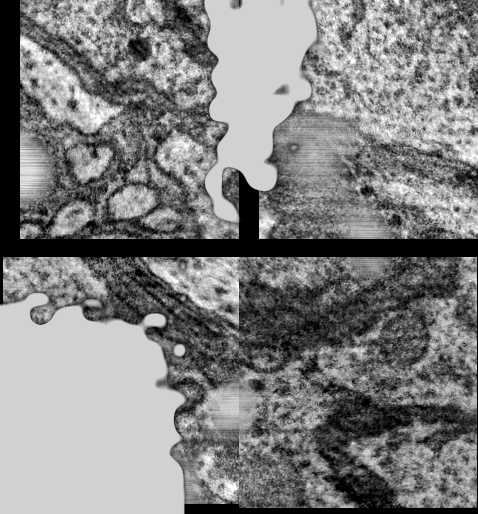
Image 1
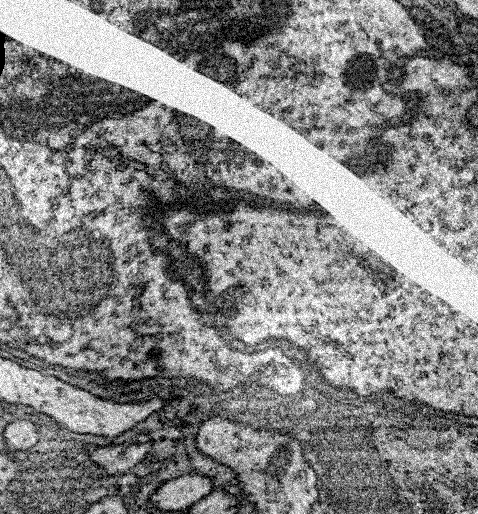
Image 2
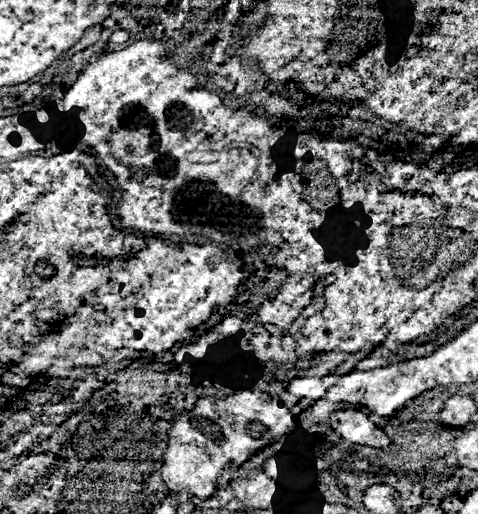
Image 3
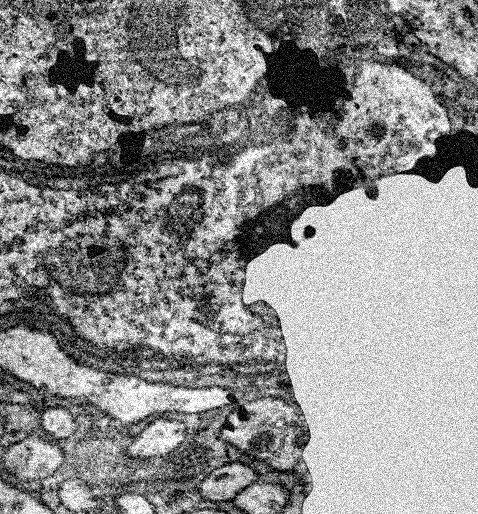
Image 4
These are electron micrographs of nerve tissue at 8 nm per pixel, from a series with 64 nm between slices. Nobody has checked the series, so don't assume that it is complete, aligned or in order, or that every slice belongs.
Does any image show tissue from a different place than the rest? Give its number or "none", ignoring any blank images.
none

